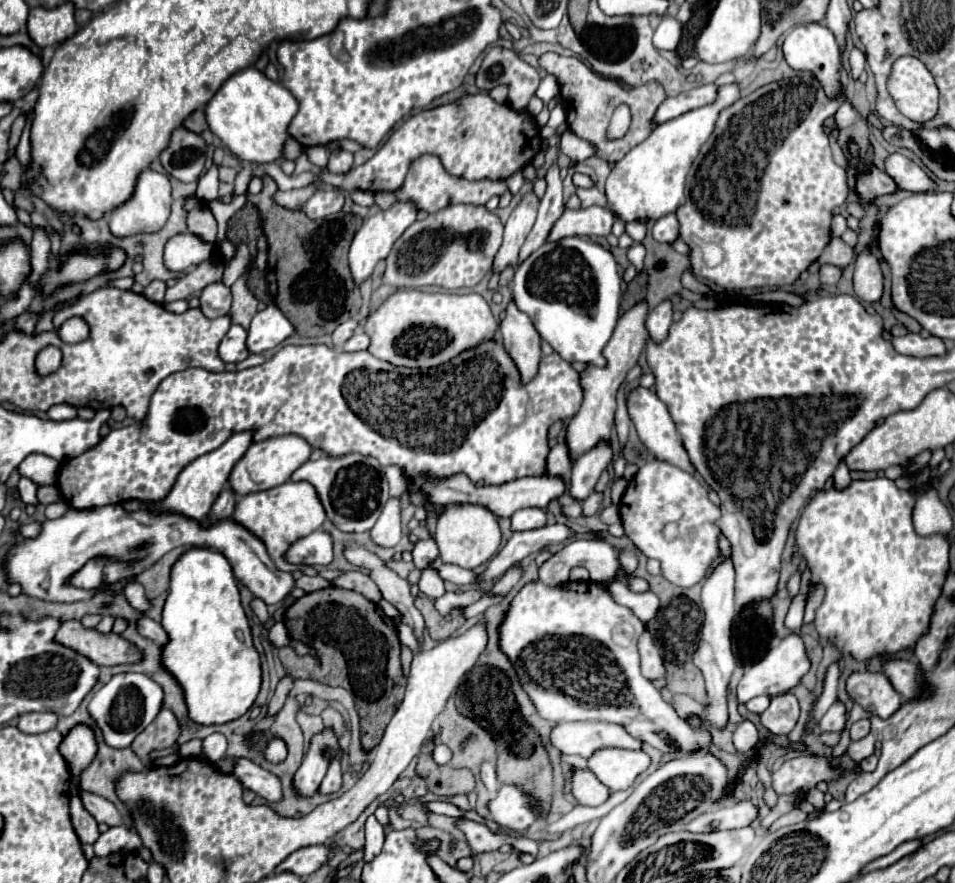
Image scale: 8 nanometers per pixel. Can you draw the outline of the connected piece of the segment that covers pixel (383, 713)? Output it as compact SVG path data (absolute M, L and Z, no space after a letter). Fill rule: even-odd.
M327 587L297 599L285 611L285 627L291 639L303 641L317 651L323 671L321 681L325 685L347 685L349 667L349 683L361 719L361 747L363 751L371 751L379 743L405 693L399 659L401 643L393 619L385 615L383 621L383 609L355 591Z

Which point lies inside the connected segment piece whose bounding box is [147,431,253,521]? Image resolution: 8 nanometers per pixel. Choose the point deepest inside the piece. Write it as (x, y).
(197, 487)

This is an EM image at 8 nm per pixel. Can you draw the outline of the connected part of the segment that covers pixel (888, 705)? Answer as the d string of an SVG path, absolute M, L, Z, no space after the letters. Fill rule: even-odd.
M853 673L847 691L855 703L881 719L891 717L901 707L901 695L883 673Z

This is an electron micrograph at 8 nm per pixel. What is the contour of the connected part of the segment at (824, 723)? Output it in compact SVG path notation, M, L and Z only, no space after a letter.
M835 699L835 703L829 707L829 711L825 713L825 717L821 719L819 727L821 731L841 731L847 723L847 709L845 703Z

